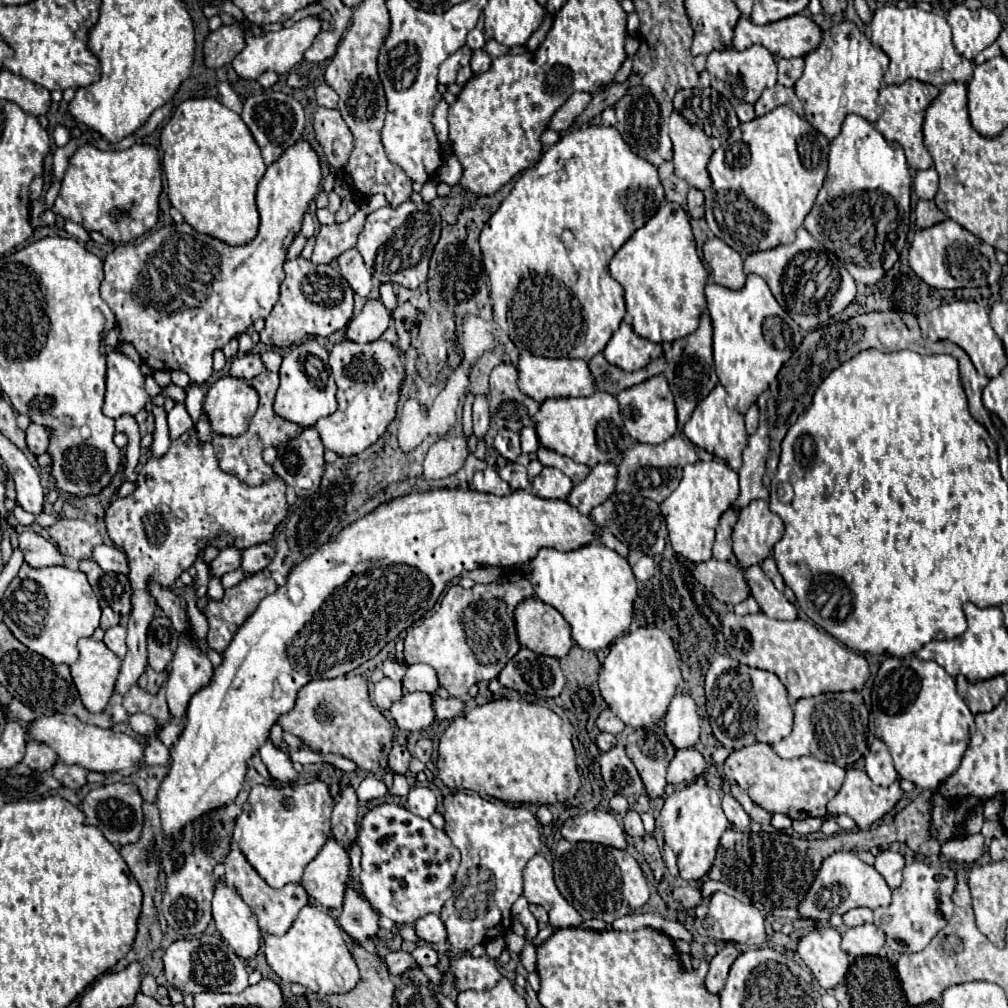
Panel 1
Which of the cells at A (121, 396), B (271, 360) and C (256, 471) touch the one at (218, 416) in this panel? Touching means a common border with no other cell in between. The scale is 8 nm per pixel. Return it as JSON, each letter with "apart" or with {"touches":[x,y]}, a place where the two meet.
{"A":"apart","B":"apart","C":{"touches":[249,420]}}

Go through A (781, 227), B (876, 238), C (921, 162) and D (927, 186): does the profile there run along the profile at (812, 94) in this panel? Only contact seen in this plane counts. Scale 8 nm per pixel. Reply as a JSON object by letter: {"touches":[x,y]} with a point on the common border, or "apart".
{"A":{"touches":[816,129]},"B":{"touches":[845,118]},"C":{"touches":[878,103]},"D":"apart"}

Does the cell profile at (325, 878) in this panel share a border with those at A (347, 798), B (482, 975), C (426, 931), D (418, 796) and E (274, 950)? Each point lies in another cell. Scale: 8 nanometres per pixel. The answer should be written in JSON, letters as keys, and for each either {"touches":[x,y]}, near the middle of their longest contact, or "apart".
{"A":{"touches":[339,843]},"B":"apart","C":"apart","D":"apart","E":{"touches":[321,907]}}

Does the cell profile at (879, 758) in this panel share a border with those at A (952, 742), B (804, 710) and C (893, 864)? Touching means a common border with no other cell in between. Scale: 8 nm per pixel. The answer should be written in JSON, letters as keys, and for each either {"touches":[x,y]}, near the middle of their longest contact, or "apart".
{"A":{"touches":[891,756]},"B":{"touches":[866,752]},"C":"apart"}

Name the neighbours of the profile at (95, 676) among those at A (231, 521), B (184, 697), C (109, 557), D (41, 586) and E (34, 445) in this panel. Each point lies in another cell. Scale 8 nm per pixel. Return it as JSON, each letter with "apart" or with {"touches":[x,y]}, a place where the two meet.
{"A":{"touches":[117,676]},"B":"apart","C":"apart","D":{"touches":[78,649]},"E":"apart"}

